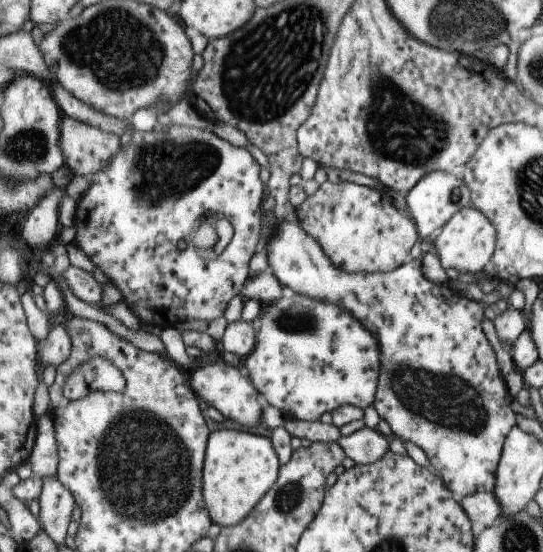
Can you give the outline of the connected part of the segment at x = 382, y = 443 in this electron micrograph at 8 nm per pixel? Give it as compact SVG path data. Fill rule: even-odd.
M368 426L349 436L342 436L338 443L356 465L375 464L386 456L390 449L390 438L378 429Z

